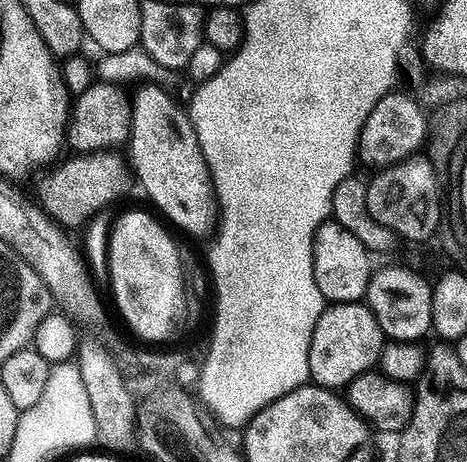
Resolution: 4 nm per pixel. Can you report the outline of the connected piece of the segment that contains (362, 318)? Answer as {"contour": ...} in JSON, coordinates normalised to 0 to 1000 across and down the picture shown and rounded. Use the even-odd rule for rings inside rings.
{"contour":[[[769,652],[704,658],[690,673],[681,699],[672,699],[672,716],[664,725],[660,814],[696,842],[734,844],[767,812],[807,797],[824,742],[818,708],[809,708],[809,690],[788,671],[786,658]]]}

